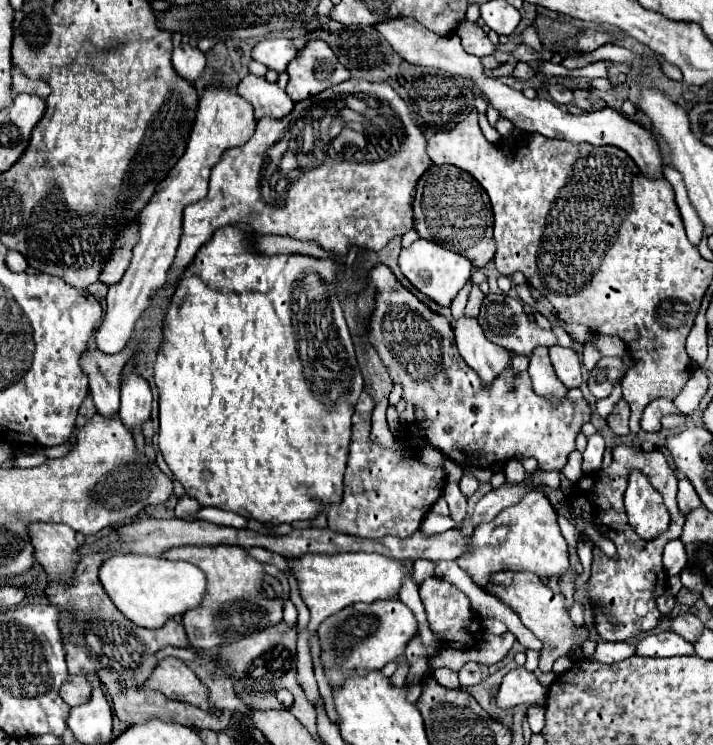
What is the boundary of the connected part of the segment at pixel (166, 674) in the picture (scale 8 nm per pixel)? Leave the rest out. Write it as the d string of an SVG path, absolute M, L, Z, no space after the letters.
M168 657L164 659L146 681L148 689L162 691L168 699L180 699L192 703L202 709L210 709L208 689L200 683L200 679L186 667L184 661Z

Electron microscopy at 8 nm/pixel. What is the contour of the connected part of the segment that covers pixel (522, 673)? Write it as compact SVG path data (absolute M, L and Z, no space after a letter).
M524 667L512 669L504 675L500 689L496 691L496 705L502 711L510 711L512 707L520 703L530 701L544 701L546 699L546 687L542 687L536 681L536 675L526 671Z

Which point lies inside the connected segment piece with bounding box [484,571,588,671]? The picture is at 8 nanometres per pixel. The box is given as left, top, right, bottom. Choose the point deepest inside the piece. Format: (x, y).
(541, 610)

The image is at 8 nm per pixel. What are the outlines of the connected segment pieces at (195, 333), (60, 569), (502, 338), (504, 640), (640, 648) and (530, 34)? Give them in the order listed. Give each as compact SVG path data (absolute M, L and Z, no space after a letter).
M238 225L220 227L214 237L200 247L192 265L180 277L174 295L170 297L164 317L164 337L154 363L154 383L158 387L160 405L160 451L174 473L184 485L188 497L196 499L200 507L212 507L212 497L222 497L224 511L234 511L246 519L260 523L294 523L300 519L316 519L332 503L342 501L342 479L348 461L348 447L352 437L352 413L358 395L364 389L364 379L356 363L352 337L348 333L340 301L336 297L336 273L340 269L330 259L314 259L308 255L260 255L252 249L250 235Z
M32 523L28 535L32 539L34 557L46 569L48 579L70 583L72 571L78 565L76 531L68 525Z
M490 293L488 297L484 297L484 303L480 307L480 315L478 315L478 323L486 335L488 341L504 347L506 351L510 351L512 355L532 355L532 351L536 347L554 347L558 343L556 335L552 329L540 329L536 325L536 321L532 321L526 313L524 313L524 307L518 299L512 299L504 293L500 295L494 295Z
M508 631L502 637L500 635L484 635L484 639L480 643L476 643L474 651L466 651L466 661L476 661L482 665L496 665L498 661L502 661L508 651L512 649L516 637Z
M658 633L646 635L636 643L636 655L644 657L676 657L676 655L694 655L694 645L680 639L680 635Z
M534 25L532 27L528 27L524 33L522 33L522 43L526 43L526 45L530 45L536 53L540 55L540 59L542 59L542 51L544 49L542 43L538 41L538 35L536 35L536 31L534 31Z

